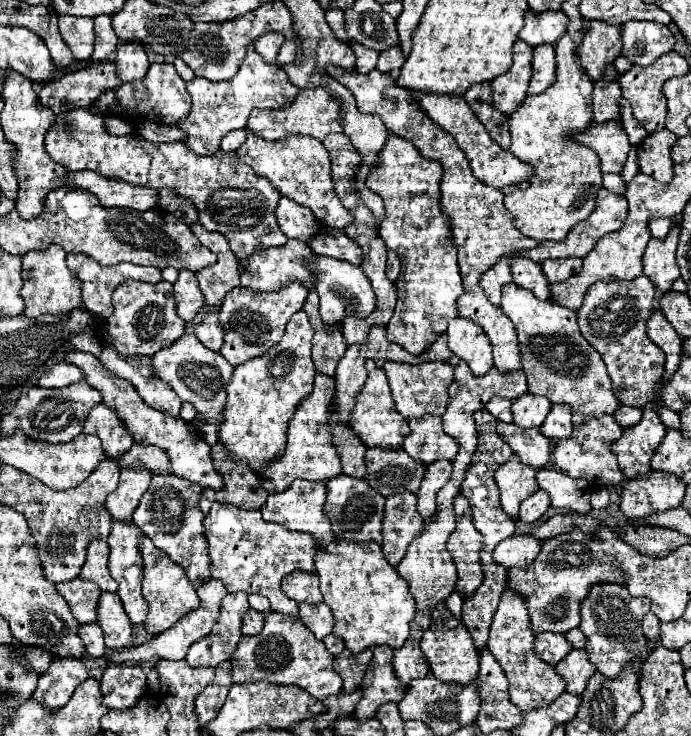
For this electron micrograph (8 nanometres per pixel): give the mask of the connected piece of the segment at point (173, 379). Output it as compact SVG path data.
M183 334L171 346L159 350L153 356L153 368L155 368L157 376L163 382L167 382L183 402L191 402L195 406L195 410L201 416L205 416L205 424L201 426L199 434L203 436L203 440L207 440L209 446L215 446L217 444L217 426L221 422L223 404L227 400L225 388L233 374L233 366L219 352L211 352L209 348L205 348L199 342L199 338L195 338L193 334Z

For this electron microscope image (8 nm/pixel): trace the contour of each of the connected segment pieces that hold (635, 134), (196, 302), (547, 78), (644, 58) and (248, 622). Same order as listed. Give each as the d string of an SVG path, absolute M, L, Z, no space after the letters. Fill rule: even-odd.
M621 98L619 102L621 102L621 120L623 120L623 128L625 128L625 132L629 134L631 144L633 144L633 146L639 146L641 140L643 140L643 136L647 136L647 132L635 122L633 112L631 112L631 106L627 104L627 100Z
M191 270L179 272L179 278L173 284L173 296L177 302L177 314L185 322L191 322L197 316L197 312L201 312L201 308L205 304L199 282Z
M541 44L533 48L533 76L529 84L529 96L541 94L555 82L555 52L551 44Z
M627 22L621 26L621 56L627 56L631 64L649 66L661 54L671 52L675 36L663 24L655 22Z
M249 610L243 616L243 626L241 626L243 636L255 636L259 630L263 630L263 622L265 622L265 614L257 610Z

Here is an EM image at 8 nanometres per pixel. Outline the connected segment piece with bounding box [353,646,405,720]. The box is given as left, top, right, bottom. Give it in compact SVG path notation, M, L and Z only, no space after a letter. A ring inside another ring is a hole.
M375 648L373 662L365 672L363 680L363 696L353 712L355 720L369 720L375 716L377 708L387 702L399 702L405 696L401 682L395 680L395 672L391 668L391 648Z

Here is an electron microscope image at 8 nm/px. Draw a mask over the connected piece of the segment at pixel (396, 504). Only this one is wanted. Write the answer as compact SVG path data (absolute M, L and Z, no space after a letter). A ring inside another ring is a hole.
M411 492L391 494L383 516L383 554L395 568L407 552L411 540L423 530L423 518L417 512L417 496Z

